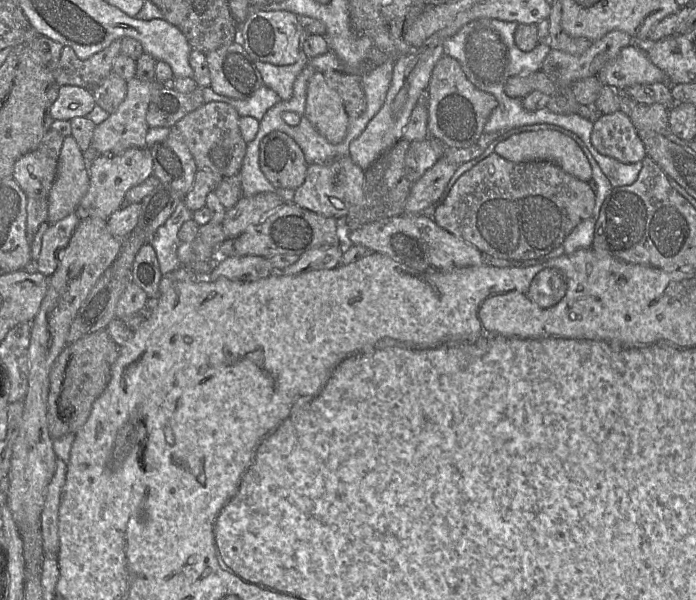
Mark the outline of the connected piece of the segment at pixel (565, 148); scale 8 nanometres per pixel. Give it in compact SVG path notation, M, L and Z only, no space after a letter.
M555 130L527 131L512 135L499 142L494 153L515 163L551 161L560 166L566 173L581 181L589 182L592 179L591 165L578 143L569 136Z

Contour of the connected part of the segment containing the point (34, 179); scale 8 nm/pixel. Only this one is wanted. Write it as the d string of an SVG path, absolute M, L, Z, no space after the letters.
M51 128L36 149L15 162L12 177L27 197L48 198L63 141L64 136Z

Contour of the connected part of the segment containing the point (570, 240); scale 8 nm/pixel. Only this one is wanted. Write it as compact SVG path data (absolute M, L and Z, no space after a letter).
M593 216L582 221L566 237L561 246L552 250L547 255L521 262L522 266L527 267L541 264L548 260L560 257L563 254L571 254L580 249L592 248L595 224L596 220Z

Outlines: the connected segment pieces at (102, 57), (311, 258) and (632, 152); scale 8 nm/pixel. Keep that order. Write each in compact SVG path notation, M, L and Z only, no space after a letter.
M120 40L84 60L70 46L64 46L54 69L55 81L59 86L78 86L93 93L112 72L113 61L120 53Z
M344 245L312 248L302 253L294 264L276 274L298 275L310 271L334 269L340 265L343 253Z
M621 111L602 114L594 122L591 141L601 154L625 164L643 161L647 156L635 126Z

